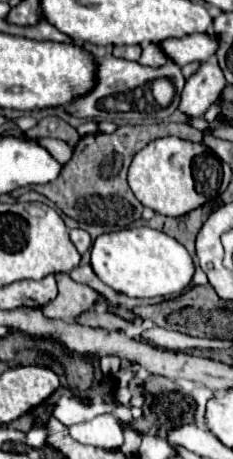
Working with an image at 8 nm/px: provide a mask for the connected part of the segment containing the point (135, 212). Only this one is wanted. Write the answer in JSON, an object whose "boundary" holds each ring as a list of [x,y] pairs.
{"boundary":[[[157,123],[157,125],[121,125],[115,133],[93,133],[79,139],[77,147],[73,149],[71,167],[63,165],[59,177],[45,185],[29,187],[41,195],[45,195],[51,203],[55,203],[65,215],[73,217],[75,221],[89,223],[89,225],[103,225],[103,227],[119,227],[127,229],[141,221],[143,205],[131,193],[127,185],[127,169],[135,153],[139,153],[145,145],[155,139],[175,135],[179,139],[187,139],[193,143],[203,141],[203,131],[183,125],[183,123]]]}

